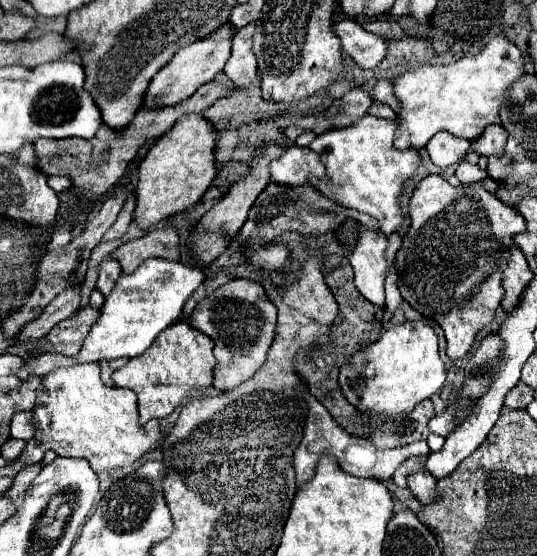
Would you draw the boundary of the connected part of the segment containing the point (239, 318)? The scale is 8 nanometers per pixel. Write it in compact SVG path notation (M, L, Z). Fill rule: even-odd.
M229 280L211 296L203 298L187 322L215 342L213 354L217 366L213 368L213 386L227 392L249 380L265 362L267 350L275 336L277 308L267 298L261 284L253 280Z

